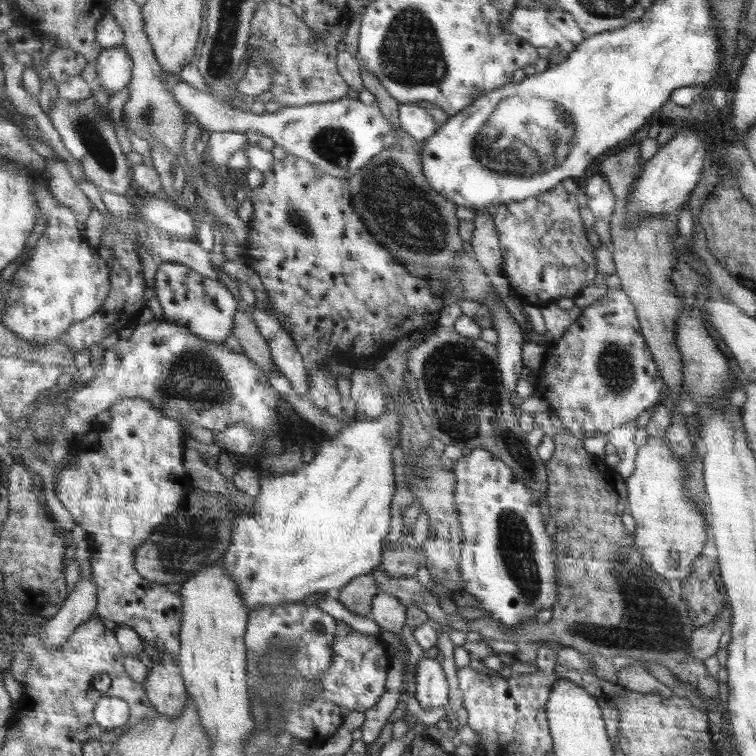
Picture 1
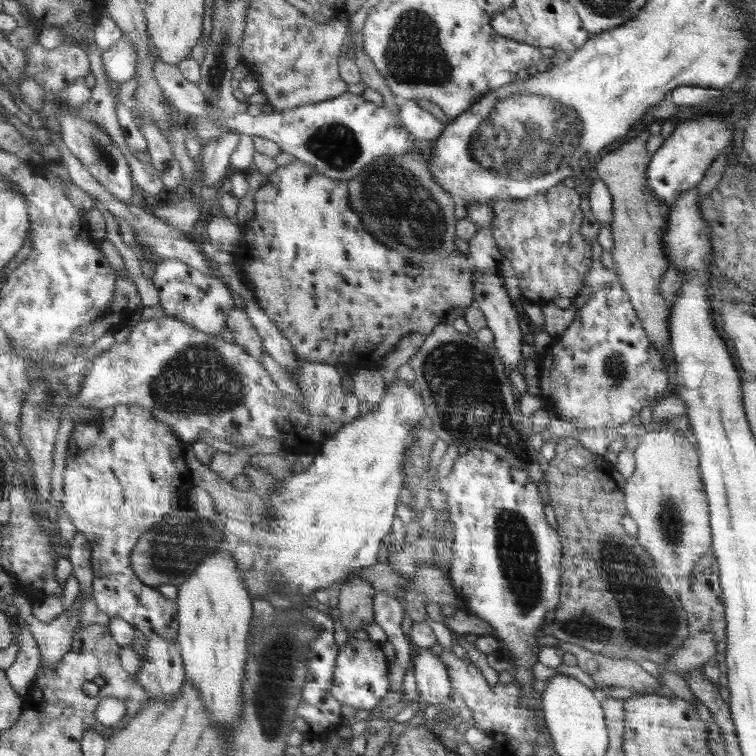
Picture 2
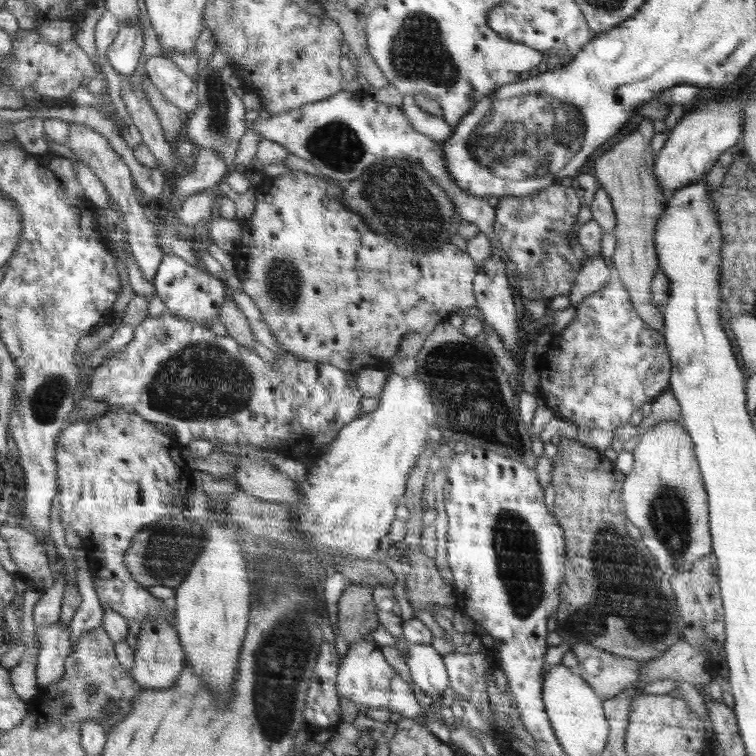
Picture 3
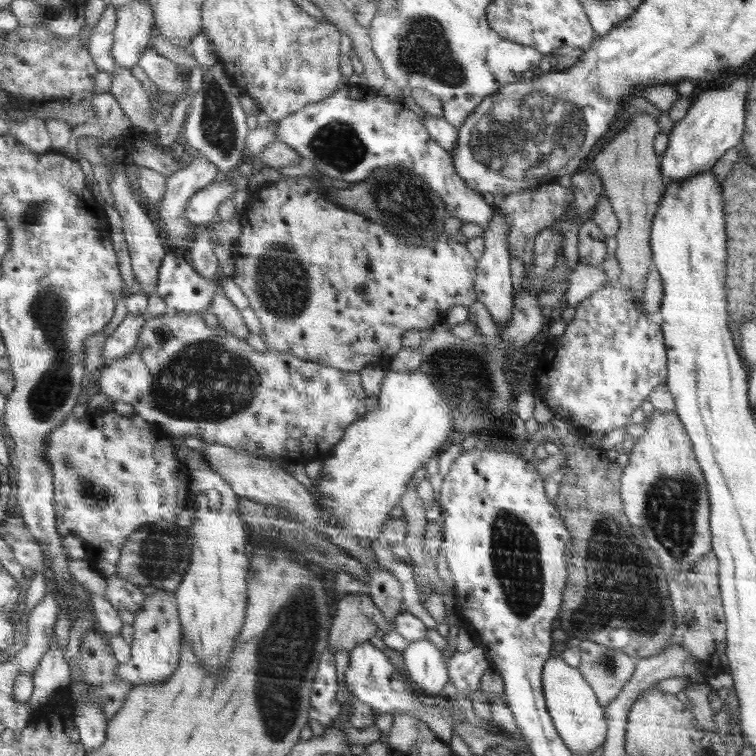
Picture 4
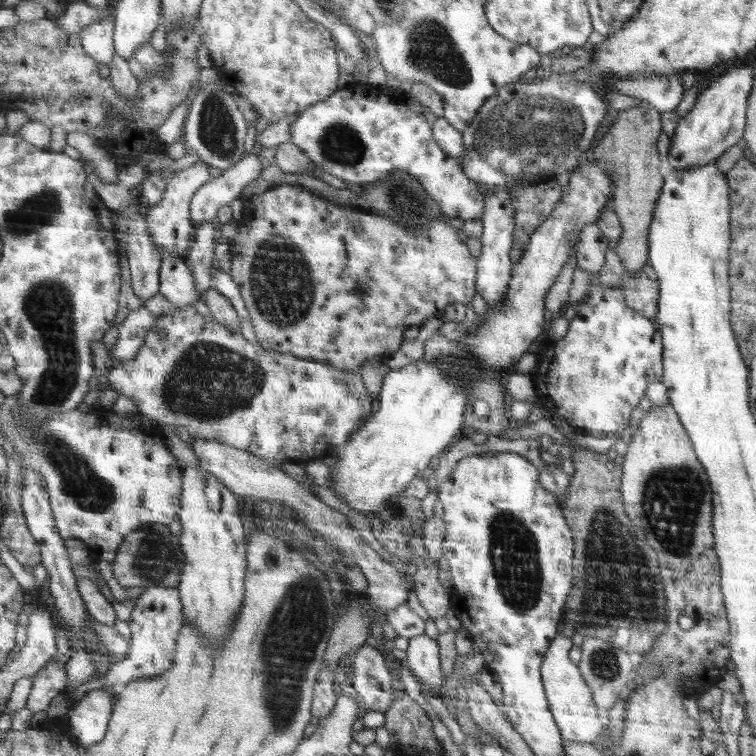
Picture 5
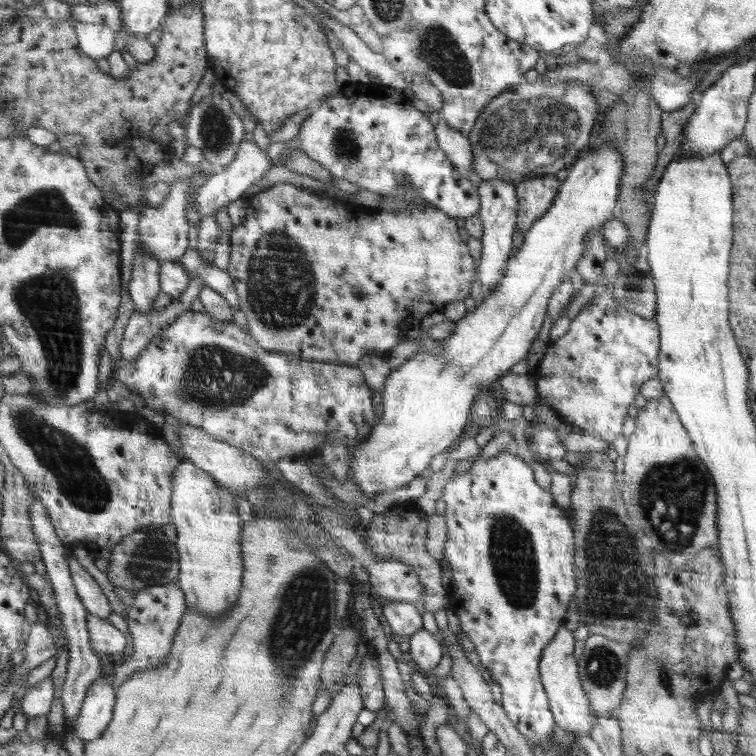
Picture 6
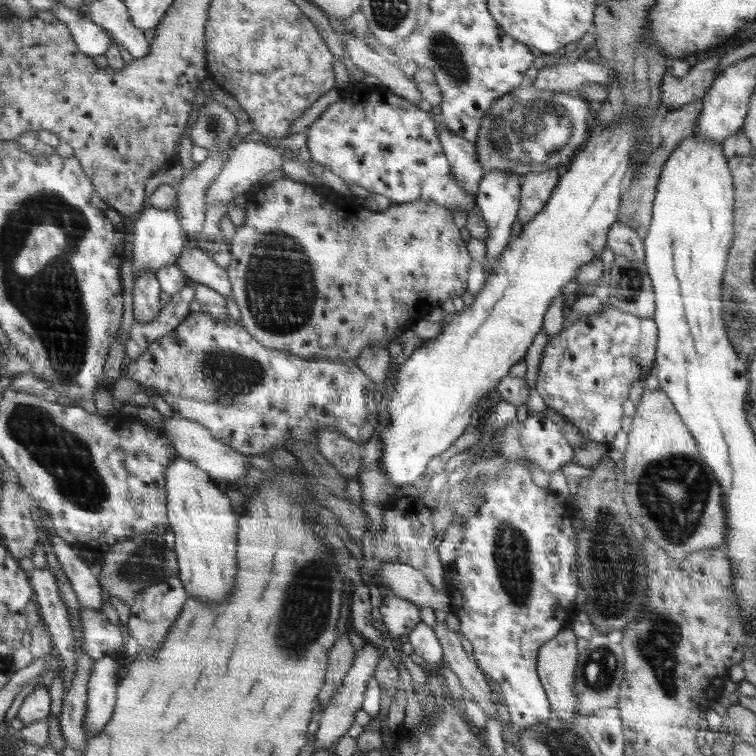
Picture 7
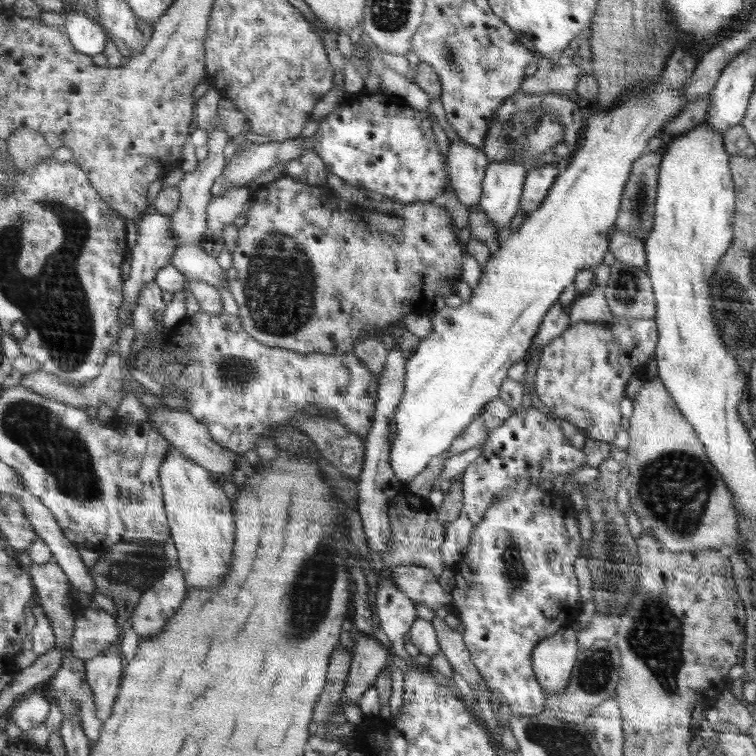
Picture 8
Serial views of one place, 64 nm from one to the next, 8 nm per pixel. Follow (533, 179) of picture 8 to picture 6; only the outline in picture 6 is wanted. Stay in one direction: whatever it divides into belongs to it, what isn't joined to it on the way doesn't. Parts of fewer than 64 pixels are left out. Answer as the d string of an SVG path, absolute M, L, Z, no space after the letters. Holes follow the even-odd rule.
M541 176L535 180L525 180L515 186L517 200L519 200L519 214L517 214L517 230L527 234L527 230L551 208L553 200L557 198L561 182L551 176Z

